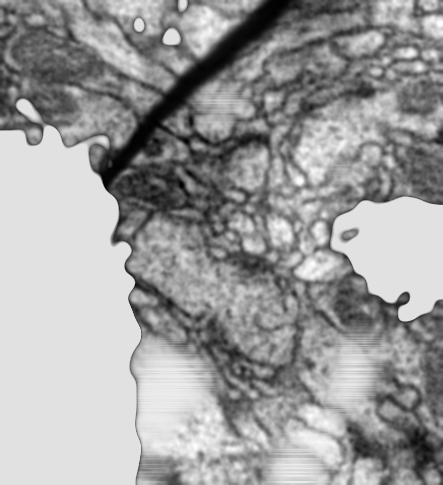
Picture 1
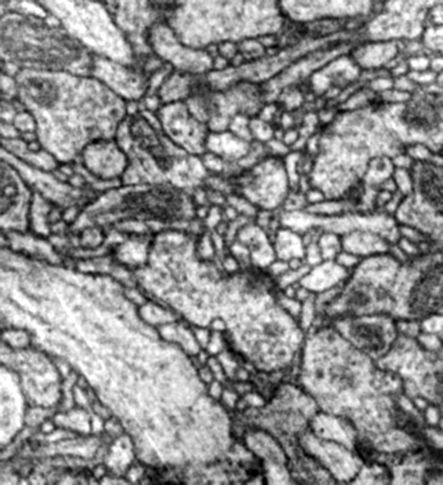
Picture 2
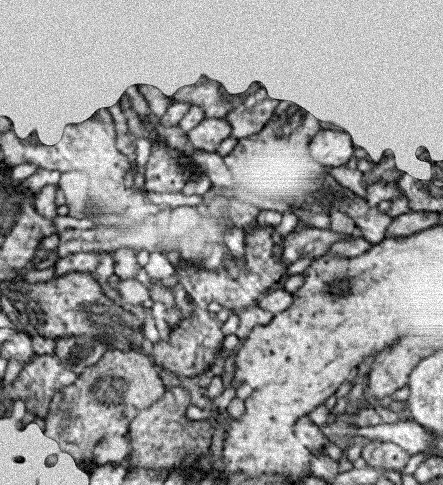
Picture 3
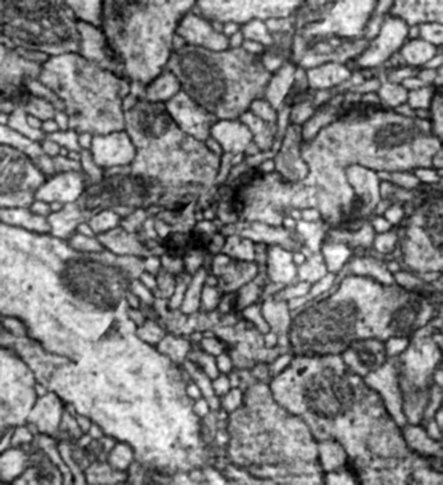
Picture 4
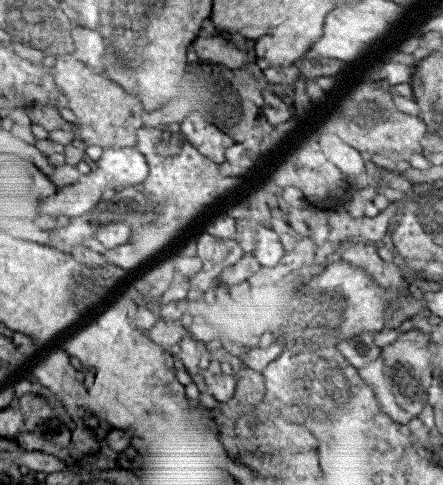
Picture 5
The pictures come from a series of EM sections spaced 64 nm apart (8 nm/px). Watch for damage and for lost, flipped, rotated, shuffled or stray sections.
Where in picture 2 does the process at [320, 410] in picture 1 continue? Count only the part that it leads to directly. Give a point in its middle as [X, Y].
[335, 429]

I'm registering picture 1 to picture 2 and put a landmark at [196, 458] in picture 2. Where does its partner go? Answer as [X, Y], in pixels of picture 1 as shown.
[189, 450]

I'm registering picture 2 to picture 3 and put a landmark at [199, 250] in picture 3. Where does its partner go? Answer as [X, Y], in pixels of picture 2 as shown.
[235, 265]

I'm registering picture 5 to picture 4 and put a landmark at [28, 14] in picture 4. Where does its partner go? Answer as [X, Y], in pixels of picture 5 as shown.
[29, 18]

